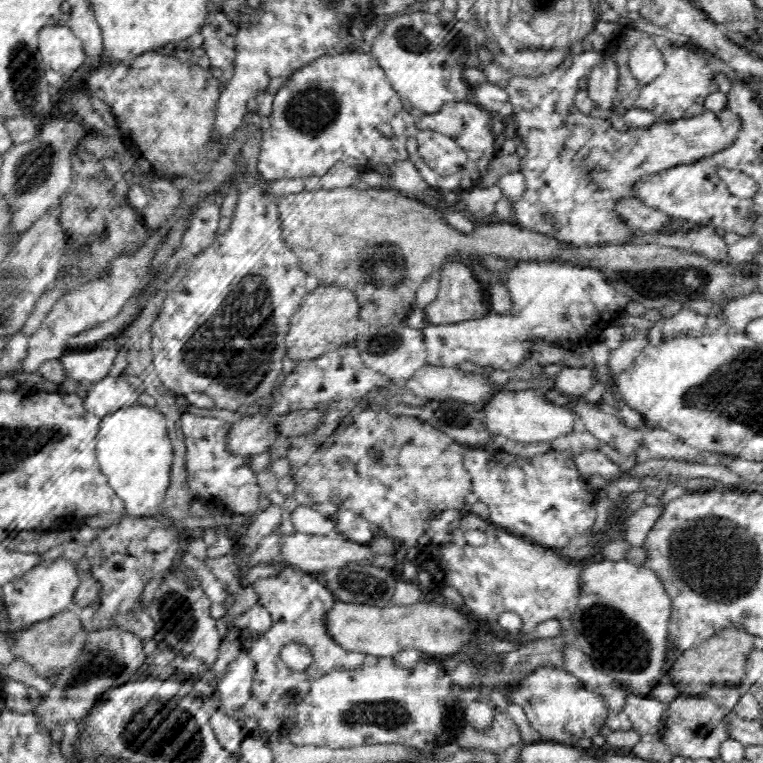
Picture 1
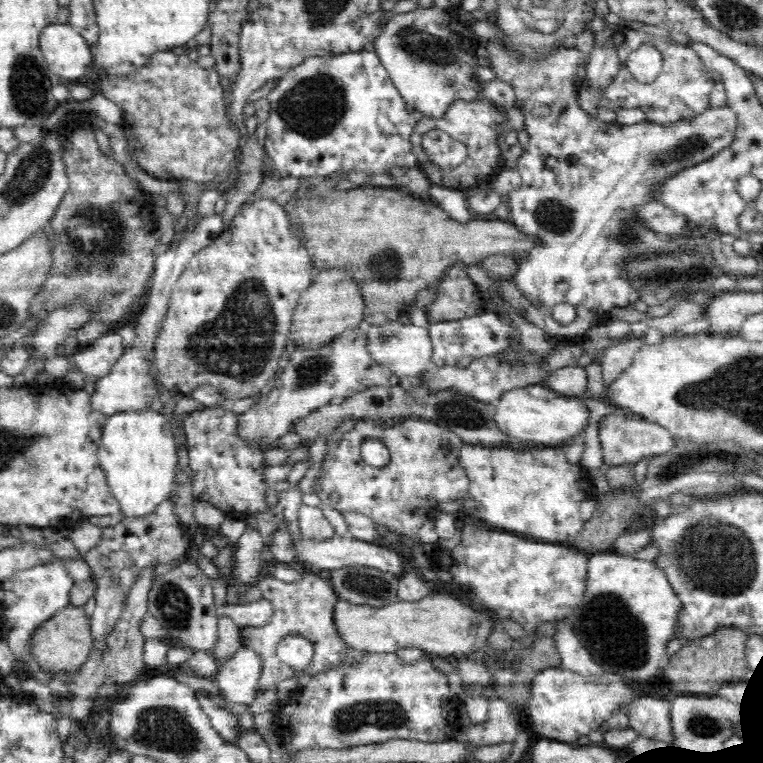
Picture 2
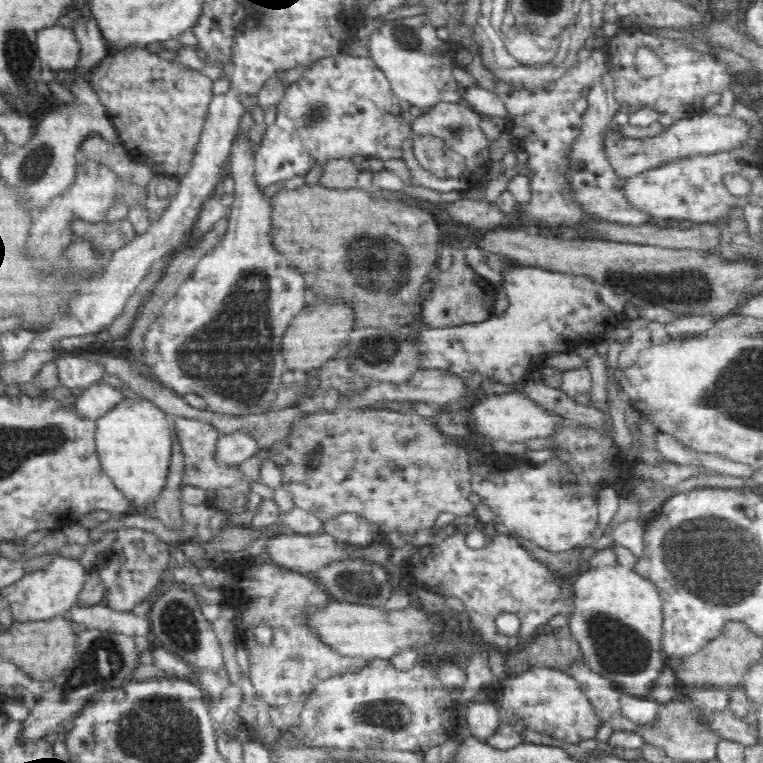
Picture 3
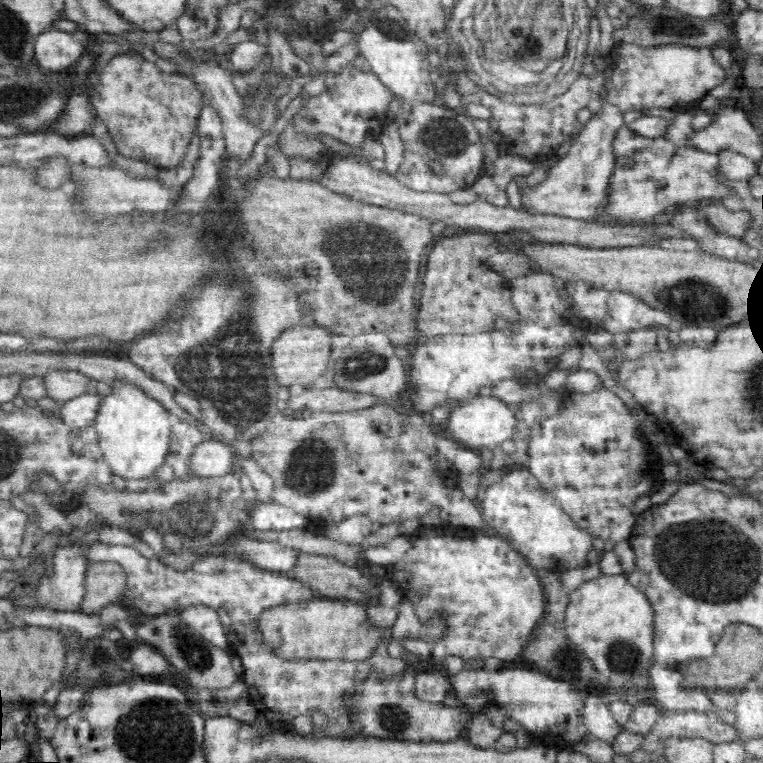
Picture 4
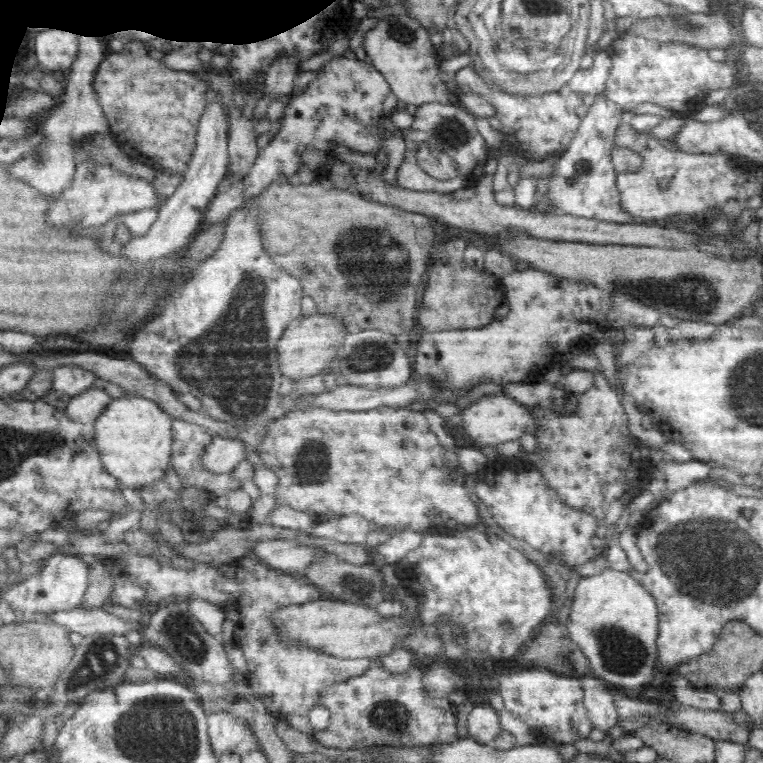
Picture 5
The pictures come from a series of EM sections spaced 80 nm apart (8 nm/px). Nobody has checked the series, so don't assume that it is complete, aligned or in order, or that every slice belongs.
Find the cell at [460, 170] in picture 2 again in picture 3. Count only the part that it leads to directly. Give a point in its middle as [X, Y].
[457, 125]

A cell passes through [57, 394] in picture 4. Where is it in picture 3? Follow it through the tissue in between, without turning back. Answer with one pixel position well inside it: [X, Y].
[76, 373]

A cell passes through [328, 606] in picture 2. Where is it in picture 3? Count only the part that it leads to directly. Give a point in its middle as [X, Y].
[284, 672]

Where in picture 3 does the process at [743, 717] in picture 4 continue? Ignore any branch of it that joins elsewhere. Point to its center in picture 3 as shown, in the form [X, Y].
[760, 685]

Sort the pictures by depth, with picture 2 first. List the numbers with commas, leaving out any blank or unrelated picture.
2, 1, 3, 5, 4

